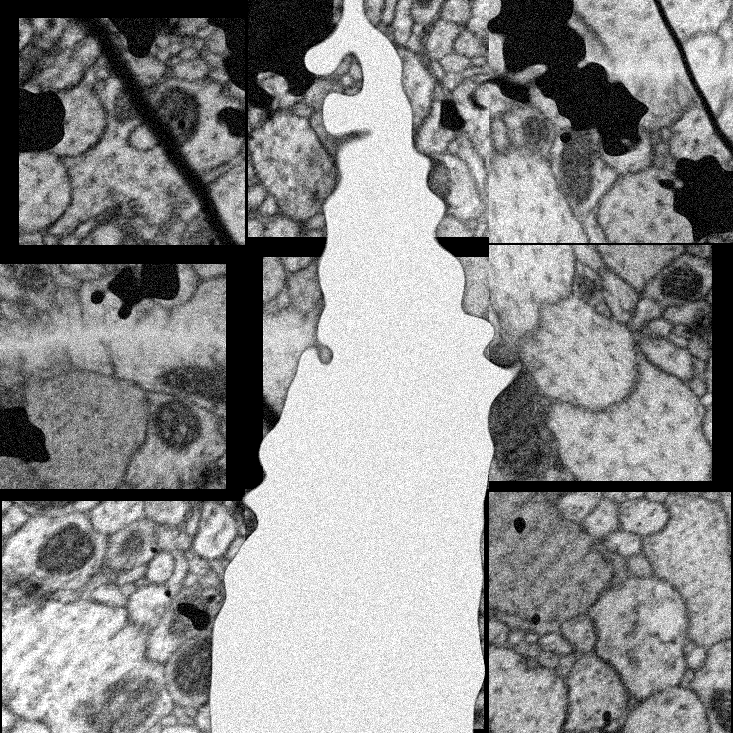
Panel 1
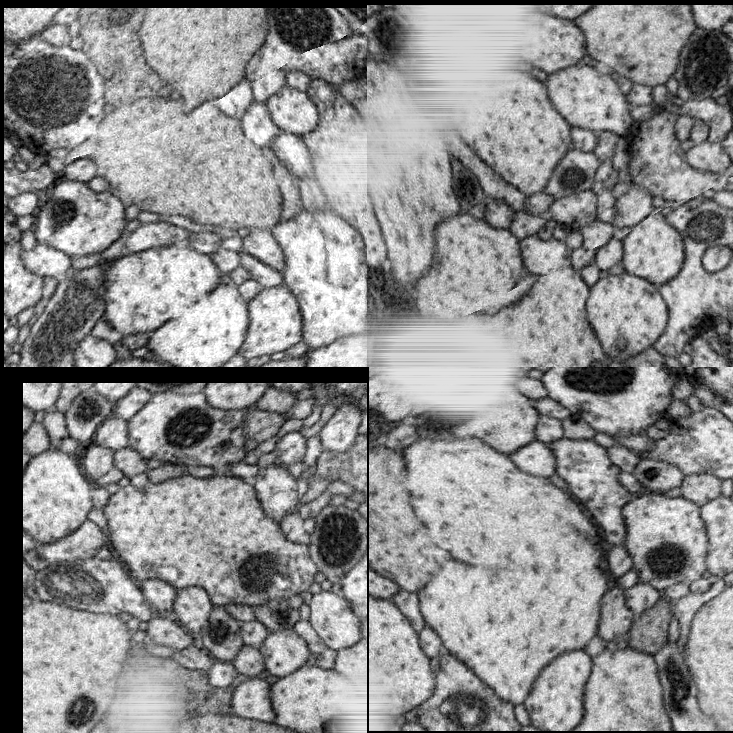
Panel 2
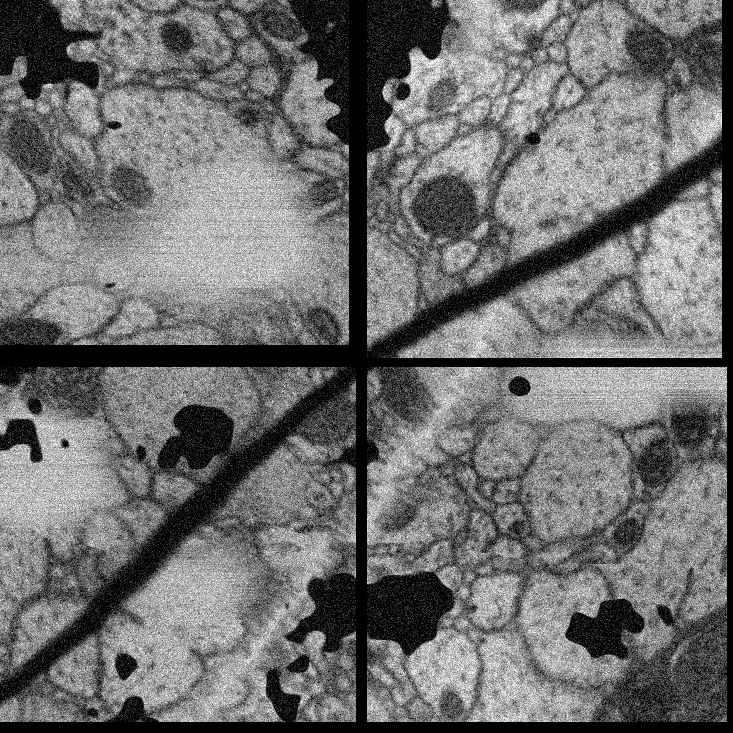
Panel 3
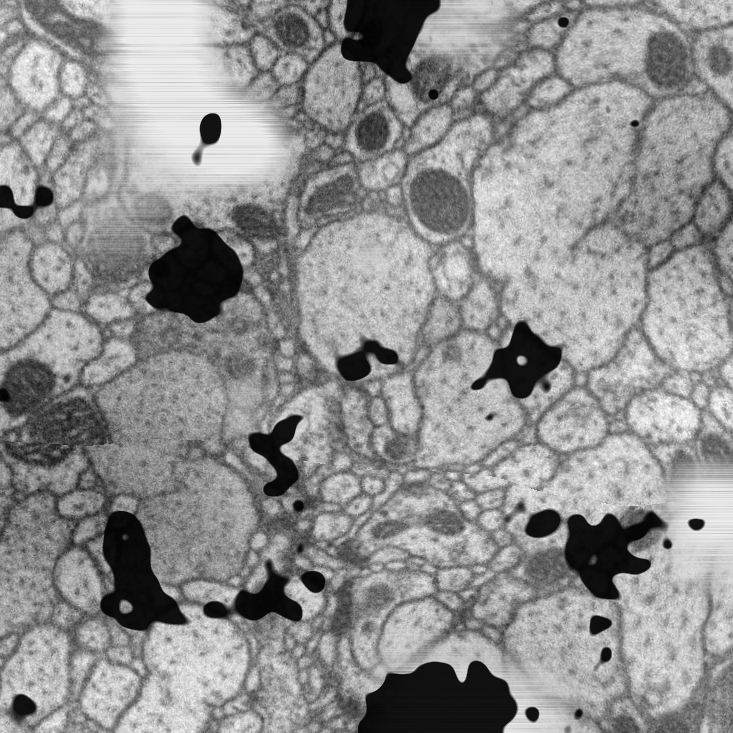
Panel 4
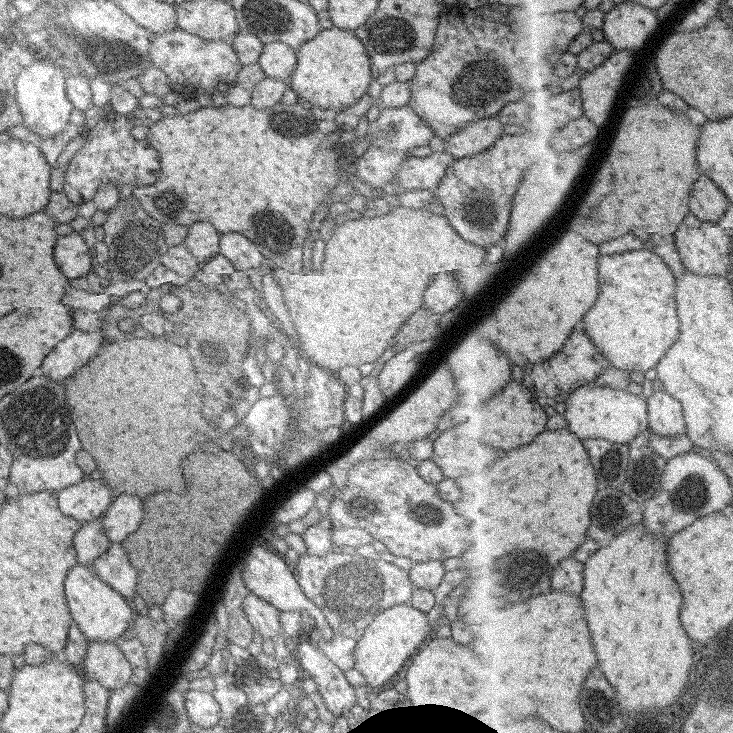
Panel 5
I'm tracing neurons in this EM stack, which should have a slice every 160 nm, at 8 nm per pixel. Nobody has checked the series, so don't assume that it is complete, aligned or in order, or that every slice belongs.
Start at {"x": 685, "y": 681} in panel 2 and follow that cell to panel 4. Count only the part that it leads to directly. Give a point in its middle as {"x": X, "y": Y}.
{"x": 398, "y": 393}

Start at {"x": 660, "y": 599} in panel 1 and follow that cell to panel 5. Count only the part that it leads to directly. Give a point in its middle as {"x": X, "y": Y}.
{"x": 45, "y": 703}

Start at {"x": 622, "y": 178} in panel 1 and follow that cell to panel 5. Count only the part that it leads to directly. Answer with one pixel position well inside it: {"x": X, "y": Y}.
{"x": 532, "y": 508}

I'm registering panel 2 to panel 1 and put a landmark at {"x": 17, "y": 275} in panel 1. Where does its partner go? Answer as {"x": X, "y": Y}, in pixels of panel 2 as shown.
{"x": 199, "y": 628}

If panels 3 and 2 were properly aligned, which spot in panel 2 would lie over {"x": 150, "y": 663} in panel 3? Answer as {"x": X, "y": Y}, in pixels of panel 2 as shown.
{"x": 195, "y": 336}

